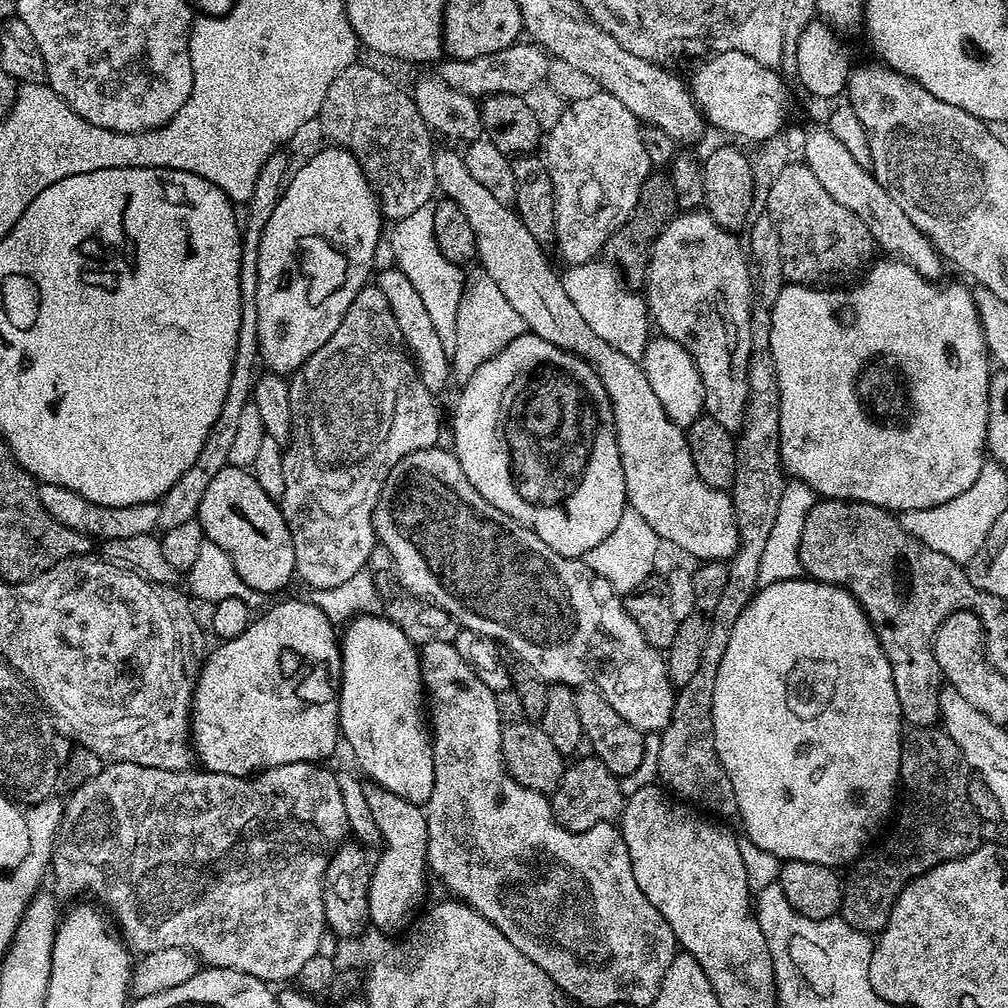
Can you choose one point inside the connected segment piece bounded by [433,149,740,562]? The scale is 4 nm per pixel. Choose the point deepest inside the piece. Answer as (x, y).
(662, 486)

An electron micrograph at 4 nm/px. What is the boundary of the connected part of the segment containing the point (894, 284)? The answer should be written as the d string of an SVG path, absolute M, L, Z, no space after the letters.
M880 258L866 272L860 284L860 304L844 292L831 292L828 286L785 283L770 306L770 346L780 387L780 463L793 481L810 486L820 498L861 500L896 514L950 502L950 498L958 498L962 490L967 490L976 481L986 463L990 355L979 322L979 310L969 289L964 289L960 284L944 284L922 278L922 274L901 260Z

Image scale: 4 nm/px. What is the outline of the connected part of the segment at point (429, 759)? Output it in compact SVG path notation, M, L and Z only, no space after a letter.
M357 615L345 627L342 632L342 639L338 644L338 695L340 697L340 734L343 743L352 747L352 756L356 759L356 764L369 776L371 783L375 787L384 789L385 792L396 794L411 804L427 805L430 794L434 790L434 758L432 757L432 742L430 732L426 724L426 712L420 709L420 700L422 704L422 681L420 679L420 654L417 645L410 642L410 638L406 638L406 634L396 624L392 624L383 615Z

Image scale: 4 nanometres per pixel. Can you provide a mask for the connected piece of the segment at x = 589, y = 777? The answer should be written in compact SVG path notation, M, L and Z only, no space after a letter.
M588 754L585 760L580 759L573 759L565 767L558 786L550 793L552 819L568 832L585 832L599 824L619 821L626 803L619 779L604 763L592 754Z

